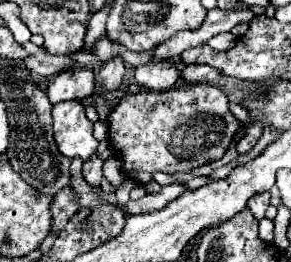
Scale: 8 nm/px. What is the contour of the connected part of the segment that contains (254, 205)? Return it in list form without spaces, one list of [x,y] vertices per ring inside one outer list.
[[[270,193],[256,195],[256,197],[252,197],[252,199],[248,201],[248,209],[252,211],[252,215],[254,215],[258,221],[264,219],[264,213],[266,213],[268,205],[270,205]]]

